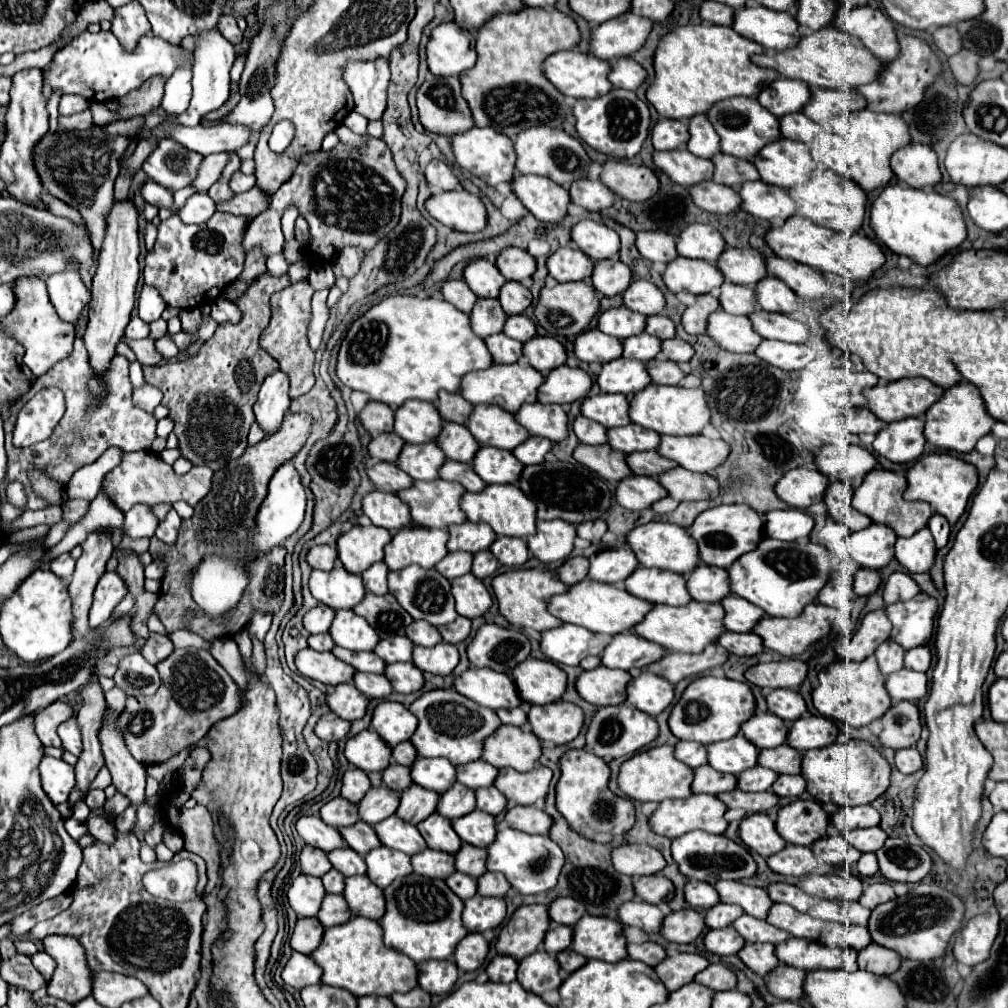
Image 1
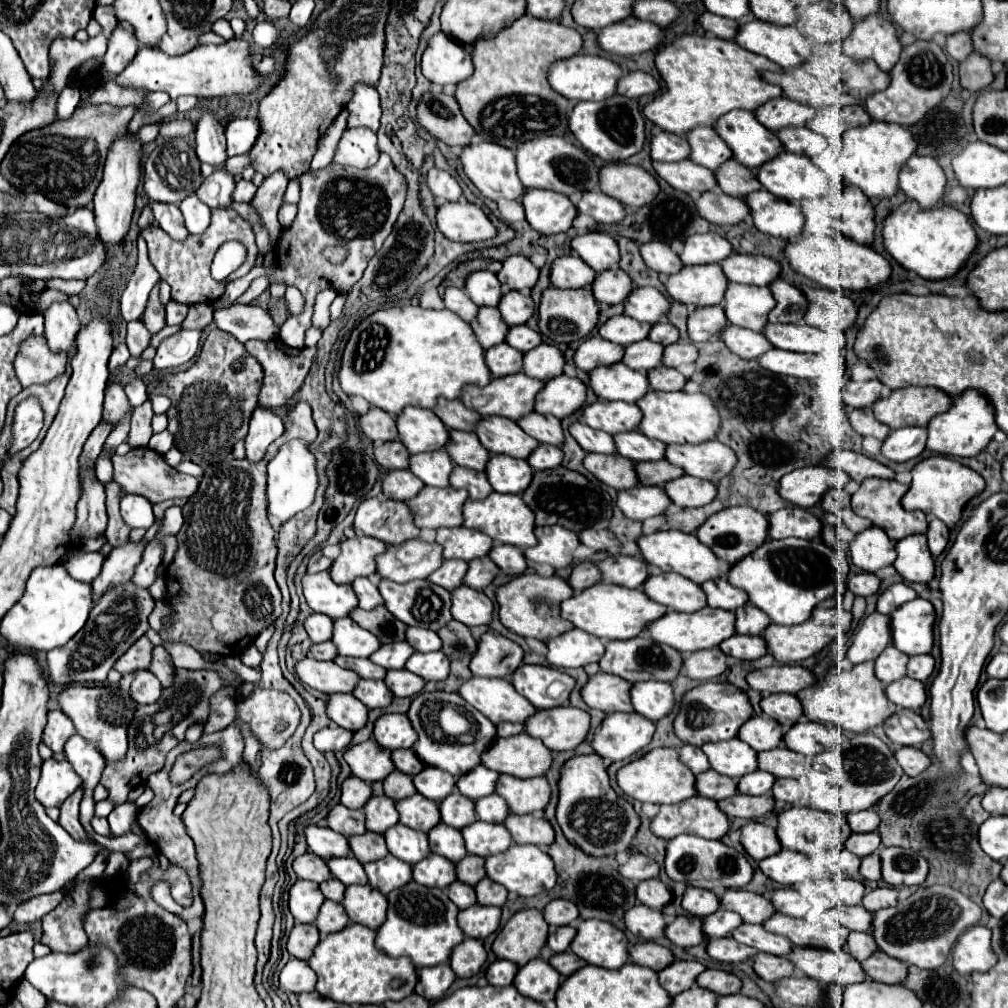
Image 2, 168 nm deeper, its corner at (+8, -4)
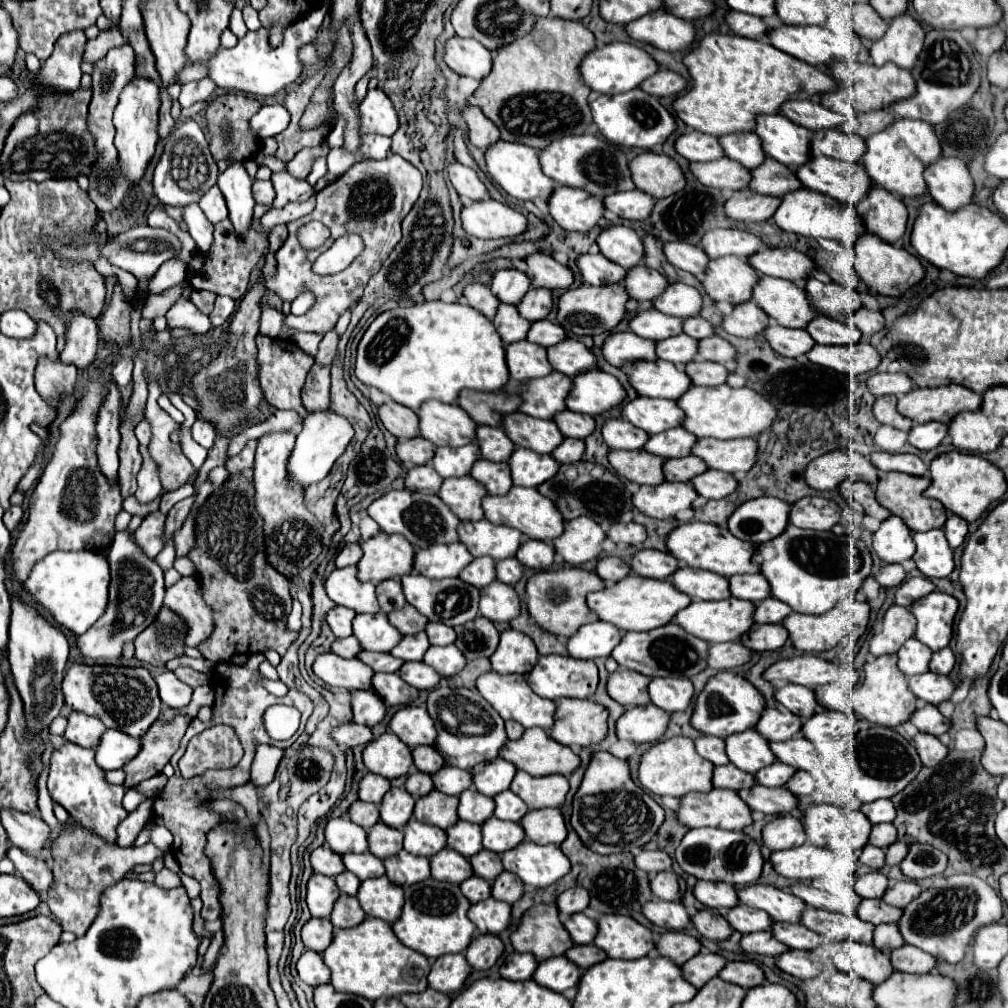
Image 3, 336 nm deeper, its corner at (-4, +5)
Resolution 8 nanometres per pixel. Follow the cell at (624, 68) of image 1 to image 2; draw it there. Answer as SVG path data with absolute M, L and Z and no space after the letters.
M629 72L617 84L617 92L627 98L641 98L645 94L659 92L659 82L645 72Z

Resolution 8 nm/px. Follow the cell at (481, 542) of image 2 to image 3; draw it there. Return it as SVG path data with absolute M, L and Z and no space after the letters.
M487 519L461 521L457 533L459 533L459 541L467 547L467 551L473 557L489 555L495 561L513 557L523 541L521 531L511 529L511 527L493 525Z

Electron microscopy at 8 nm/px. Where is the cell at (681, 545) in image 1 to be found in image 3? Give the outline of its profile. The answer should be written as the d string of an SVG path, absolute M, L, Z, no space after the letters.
M685 523L673 529L667 535L667 549L673 557L679 559L681 565L687 567L697 567L697 569L707 569L723 577L731 577L737 573L759 573L759 567L751 563L751 557L755 553L755 545L741 541L733 537L727 529L717 527L713 523Z

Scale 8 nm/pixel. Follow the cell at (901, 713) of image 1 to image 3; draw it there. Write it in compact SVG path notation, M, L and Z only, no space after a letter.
M923 705L921 709L917 709L911 719L909 719L921 733L929 733L929 735L935 735L939 737L941 733L947 733L949 731L949 719L945 719L935 705Z

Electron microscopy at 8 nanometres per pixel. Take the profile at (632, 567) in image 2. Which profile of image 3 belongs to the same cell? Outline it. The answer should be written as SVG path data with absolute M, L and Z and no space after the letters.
M641 549L633 555L631 571L641 577L653 577L653 579L667 579L675 569L679 567L679 561L671 553L655 551L655 549Z

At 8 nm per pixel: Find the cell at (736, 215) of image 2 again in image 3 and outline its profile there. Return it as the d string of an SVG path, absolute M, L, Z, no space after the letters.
M741 189L735 191L725 201L725 213L735 221L757 223L757 221L767 221L773 215L773 211L779 207L779 203L781 203L779 197L765 197L753 193L751 189Z

